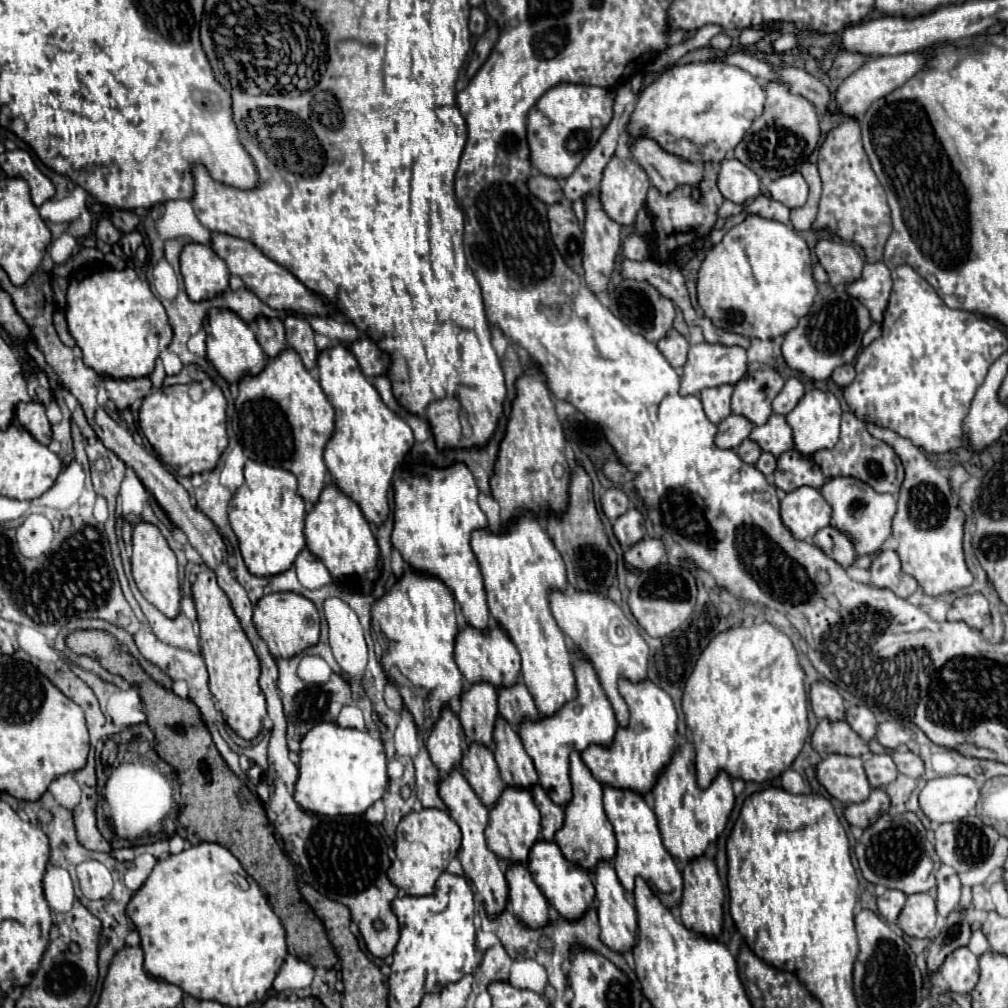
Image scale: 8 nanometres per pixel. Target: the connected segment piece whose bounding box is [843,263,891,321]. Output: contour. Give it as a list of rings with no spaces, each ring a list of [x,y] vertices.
[[[865,263],[859,279],[843,285],[847,295],[859,299],[871,313],[873,321],[881,321],[889,303],[891,275],[885,263]]]

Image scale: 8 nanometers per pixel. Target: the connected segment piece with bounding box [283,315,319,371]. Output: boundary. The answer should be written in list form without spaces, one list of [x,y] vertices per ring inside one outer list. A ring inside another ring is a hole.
[[[289,315],[285,321],[285,331],[287,331],[287,345],[301,357],[303,365],[307,371],[313,371],[317,367],[317,347],[315,347],[315,333],[311,325],[303,317],[293,317]]]

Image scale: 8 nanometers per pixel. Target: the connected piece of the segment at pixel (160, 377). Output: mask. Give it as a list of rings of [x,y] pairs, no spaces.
[[[160,358],[156,360],[155,368],[153,373],[149,376],[152,382],[152,386],[154,388],[161,388],[164,378],[166,377],[166,373],[164,370],[164,366]]]

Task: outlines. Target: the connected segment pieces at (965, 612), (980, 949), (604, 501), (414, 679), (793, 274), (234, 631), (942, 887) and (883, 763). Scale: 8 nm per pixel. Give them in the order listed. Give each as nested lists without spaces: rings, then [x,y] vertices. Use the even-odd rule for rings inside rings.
[[[981,593],[957,597],[947,613],[947,621],[965,621],[969,627],[983,629],[991,623],[989,603]]]
[[[975,931],[975,933],[973,933],[973,937],[971,937],[971,941],[969,941],[967,947],[969,947],[977,957],[981,957],[983,953],[989,951],[989,943],[987,943],[987,939],[985,939],[985,935],[983,935],[981,931]]]
[[[607,489],[605,495],[601,497],[601,509],[611,521],[615,521],[619,515],[627,511],[627,503],[629,499],[621,489]]]
[[[407,571],[387,593],[383,599],[379,599],[373,605],[373,619],[371,619],[371,629],[375,633],[375,639],[383,647],[383,671],[387,679],[395,685],[399,691],[405,709],[413,715],[413,723],[423,731],[431,733],[435,723],[441,717],[443,707],[451,703],[451,699],[459,699],[463,695],[463,677],[457,669],[453,651],[455,651],[455,637],[459,633],[457,627],[457,615],[455,615],[455,601],[451,591],[435,577],[417,573],[417,571]]]
[[[747,215],[747,219],[731,227],[721,243],[713,245],[697,273],[697,299],[703,315],[723,331],[731,331],[749,339],[775,339],[791,331],[813,305],[817,285],[811,277],[811,253],[807,243],[789,227],[779,221]]]
[[[203,569],[197,573],[191,585],[193,601],[197,607],[197,621],[201,627],[201,655],[209,671],[209,689],[227,717],[227,725],[243,739],[255,739],[261,731],[261,721],[265,717],[265,695],[259,687],[259,659],[237,621],[227,595],[217,585],[215,573]]]
[[[957,875],[947,877],[945,881],[941,881],[939,885],[939,895],[937,895],[937,913],[941,917],[947,917],[951,911],[957,909],[959,897],[961,897],[961,883]]]
[[[871,755],[871,759],[865,761],[865,773],[871,787],[885,787],[897,779],[897,767],[891,755]]]

